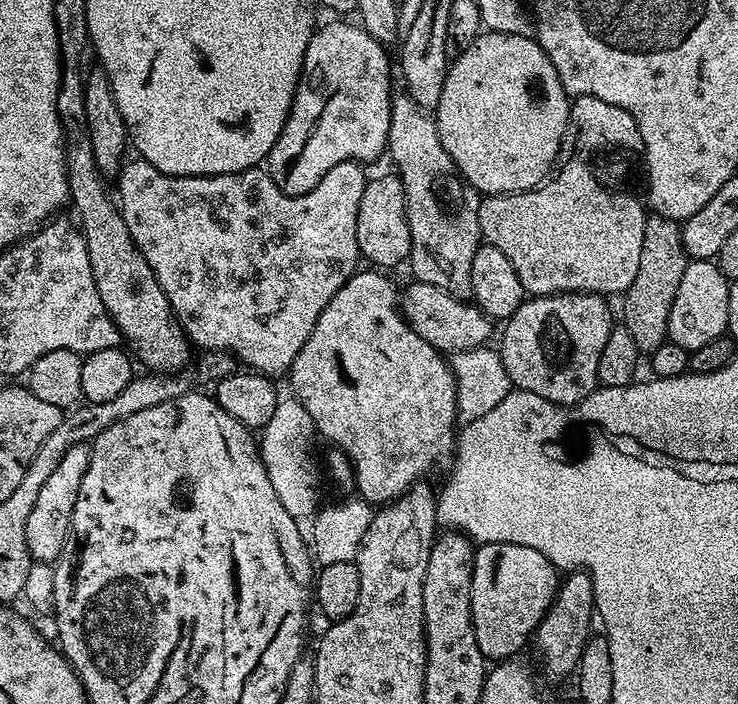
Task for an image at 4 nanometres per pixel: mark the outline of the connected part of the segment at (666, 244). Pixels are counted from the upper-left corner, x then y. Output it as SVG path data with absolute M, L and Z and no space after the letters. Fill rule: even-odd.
M655 214L648 216L648 224L642 230L642 258L638 258L638 274L634 274L634 282L630 282L628 291L622 296L623 327L630 330L634 342L644 354L652 353L668 339L670 306L674 306L678 282L682 282L682 274L686 274L686 266L690 262L680 229L681 225L670 218Z

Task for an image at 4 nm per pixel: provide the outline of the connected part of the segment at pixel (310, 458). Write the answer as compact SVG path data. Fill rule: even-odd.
M294 398L280 399L278 406L274 406L274 415L270 422L266 422L258 436L260 457L266 466L266 474L270 474L274 494L278 494L278 502L286 506L286 514L290 514L297 522L314 517L322 504L322 468L321 465L320 468L316 465L316 440L318 441L318 433L306 406L302 406L302 402Z

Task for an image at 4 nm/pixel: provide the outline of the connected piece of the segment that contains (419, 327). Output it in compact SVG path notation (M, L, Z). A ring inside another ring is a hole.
M412 282L408 289L398 296L398 307L404 321L411 326L418 338L426 338L437 352L453 354L482 348L489 343L492 336L493 321L481 308L467 299L446 294L438 286Z

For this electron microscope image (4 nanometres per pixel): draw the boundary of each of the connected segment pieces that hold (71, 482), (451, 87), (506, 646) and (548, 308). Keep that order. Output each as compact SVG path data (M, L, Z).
M91 443L70 446L70 450L62 454L62 462L58 462L54 474L46 478L42 490L38 493L38 502L34 502L34 510L30 510L30 518L26 518L26 546L30 550L33 561L59 561L60 553L64 551L64 543L70 539L78 486L82 486L82 478L86 478L86 470L90 466L91 457Z
M484 30L481 31L480 37L469 48L463 49L457 56L460 57L457 60L455 57L451 61L446 74L446 86L442 86L442 98L438 98L438 106L434 110L434 119L438 134L442 138L442 146L446 150L446 154L450 154L450 158L454 162L456 169L460 171L460 175L464 177L466 182L470 182L470 186L474 186L477 192L484 196L497 196L498 194L510 194L511 192L529 192L531 188L543 184L557 163L556 155L560 152L560 143L563 140L565 143L566 140L570 97L558 78L558 70L554 70L550 58L542 50L542 46L531 35L519 36L518 34L502 34L501 32Z
M481 544L476 548L474 558L474 574L470 586L470 610L474 622L474 638L478 638L478 650L489 661L499 662L511 660L524 644L524 639L535 633L536 627L548 612L552 599L556 597L556 589L560 587L561 577L558 569L538 550L530 550L530 546L517 544Z
M562 292L558 296L533 296L525 299L503 325L504 337L498 344L502 365L509 375L511 387L538 394L538 398L546 398L565 406L577 404L595 392L598 387L598 358L602 358L602 346L606 346L606 338L610 338L610 330L614 327L608 304L605 297L597 296L595 292Z

